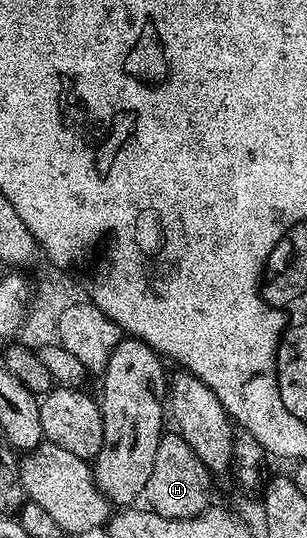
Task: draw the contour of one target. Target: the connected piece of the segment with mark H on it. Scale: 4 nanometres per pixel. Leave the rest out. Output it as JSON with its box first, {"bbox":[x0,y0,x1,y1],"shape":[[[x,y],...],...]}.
{"bbox":[143,430,213,518],"shape":[[[172,430],[160,437],[158,455],[154,457],[154,470],[150,473],[150,482],[146,482],[143,499],[147,507],[162,518],[194,518],[210,506],[211,500],[208,499],[212,496],[212,476],[213,473],[204,465],[202,458],[190,450],[179,432]]]}

